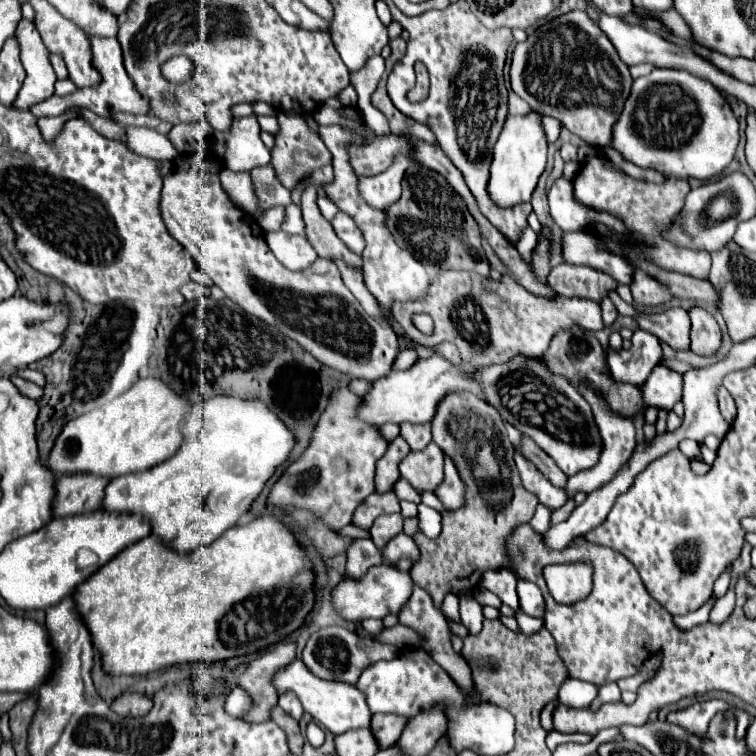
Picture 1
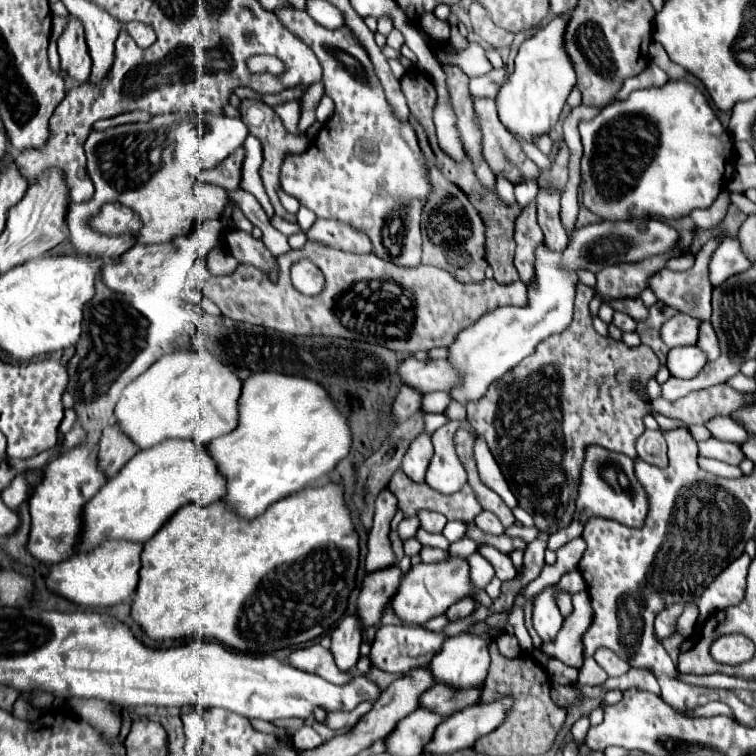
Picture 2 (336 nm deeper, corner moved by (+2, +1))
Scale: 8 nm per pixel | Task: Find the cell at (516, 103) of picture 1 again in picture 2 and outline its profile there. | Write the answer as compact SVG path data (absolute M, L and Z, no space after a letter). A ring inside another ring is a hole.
M500 67L500 69L492 69L490 73L486 73L482 77L470 79L470 91L472 91L472 95L474 97L490 97L490 99L494 99L496 93L498 93L498 89L502 87L506 75L506 68Z

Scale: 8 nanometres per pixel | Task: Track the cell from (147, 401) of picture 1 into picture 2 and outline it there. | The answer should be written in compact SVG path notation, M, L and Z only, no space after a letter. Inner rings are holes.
M206 349L170 353L124 389L114 409L114 421L140 451L166 439L192 439L206 445L238 425L240 387L240 379Z

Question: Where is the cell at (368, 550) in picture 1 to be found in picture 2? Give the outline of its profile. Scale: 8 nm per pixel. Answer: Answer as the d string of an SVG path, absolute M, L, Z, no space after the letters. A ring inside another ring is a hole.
M352 613L352 615L344 615L336 623L334 631L330 631L330 635L332 635L330 649L342 671L350 671L356 667L356 661L360 657L360 641L362 641L360 627L362 627L362 621L358 619L356 613Z

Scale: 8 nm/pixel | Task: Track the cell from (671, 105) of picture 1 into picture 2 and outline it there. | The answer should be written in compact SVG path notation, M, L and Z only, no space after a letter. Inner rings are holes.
M668 81L662 87L648 87L648 89L640 89L630 93L630 97L626 101L614 101L610 105L606 105L594 119L590 121L582 121L580 123L580 135L582 135L582 145L584 145L584 155L582 155L582 189L584 189L584 205L600 215L602 219L608 221L616 221L616 219L644 219L644 217L664 217L664 219L678 219L682 215L688 215L692 209L696 207L708 207L720 193L722 185L728 183L728 179L734 173L736 167L736 153L734 153L734 141L730 137L730 133L722 127L722 123L718 121L716 113L712 111L712 107L708 105L708 99L702 95L702 91L698 87L694 87L688 81Z

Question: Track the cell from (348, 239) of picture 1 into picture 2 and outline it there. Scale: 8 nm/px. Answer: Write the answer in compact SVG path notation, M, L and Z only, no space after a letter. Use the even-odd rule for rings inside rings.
M316 219L314 225L306 231L306 237L312 243L322 243L324 247L334 247L338 251L348 251L348 253L372 251L372 243L366 235L336 219Z

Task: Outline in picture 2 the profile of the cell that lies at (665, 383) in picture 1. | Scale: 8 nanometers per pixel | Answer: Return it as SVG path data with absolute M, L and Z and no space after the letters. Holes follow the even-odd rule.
M674 347L668 353L666 367L672 377L690 379L706 365L706 355L698 347Z

